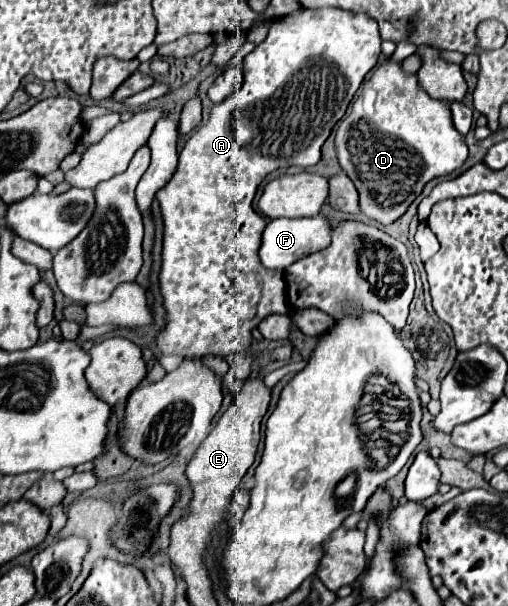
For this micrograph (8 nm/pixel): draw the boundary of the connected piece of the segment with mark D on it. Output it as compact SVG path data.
M387 57L385 63L375 69L367 85L377 91L375 111L367 115L363 103L355 101L353 111L339 123L339 129L335 133L335 149L343 171L359 191L361 213L385 227L397 221L409 209L427 181L459 169L467 159L467 145L463 141L463 135L453 127L449 101L427 97L427 93L419 87L417 73L403 73L399 61Z

